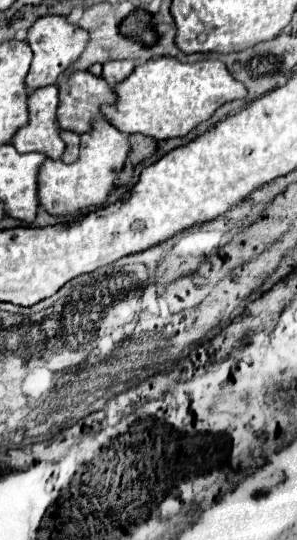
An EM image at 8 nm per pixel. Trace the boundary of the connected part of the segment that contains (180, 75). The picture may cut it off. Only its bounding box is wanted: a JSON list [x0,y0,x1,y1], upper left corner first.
[104,57,246,139]

